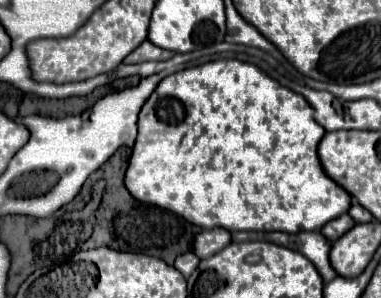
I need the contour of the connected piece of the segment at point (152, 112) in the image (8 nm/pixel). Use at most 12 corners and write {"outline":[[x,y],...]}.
{"outline":[[257,66],[163,78],[125,172],[201,228],[321,230],[325,128]]}

